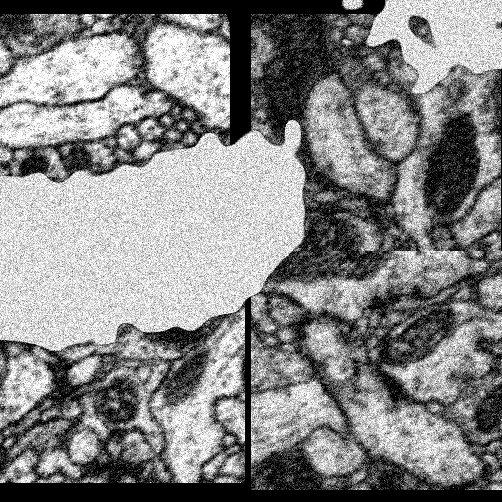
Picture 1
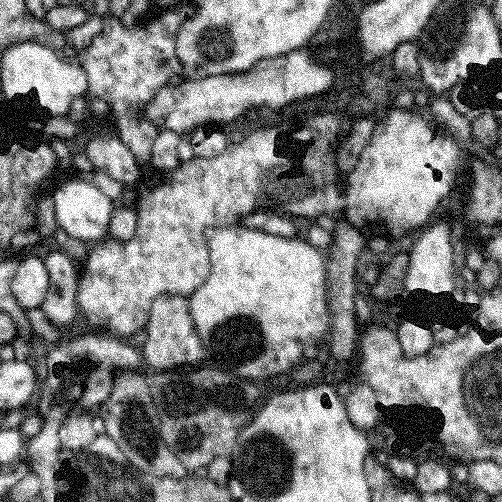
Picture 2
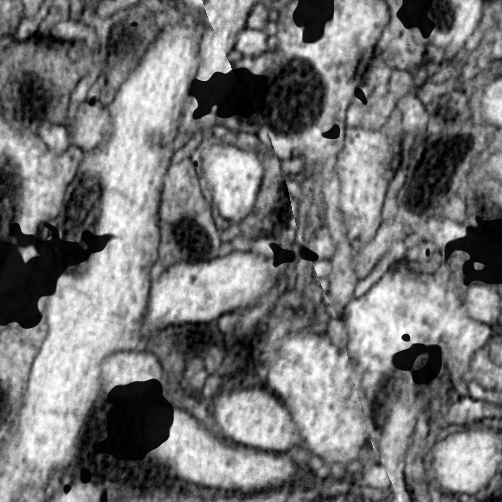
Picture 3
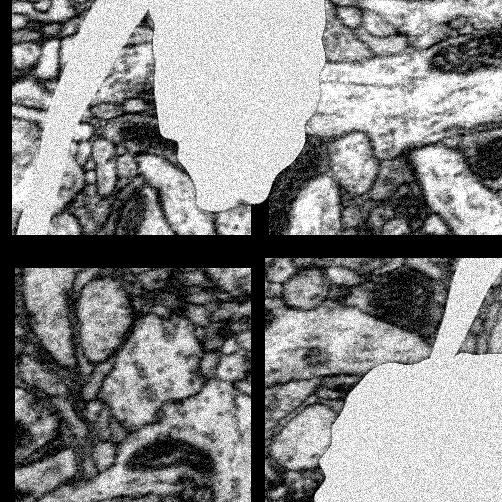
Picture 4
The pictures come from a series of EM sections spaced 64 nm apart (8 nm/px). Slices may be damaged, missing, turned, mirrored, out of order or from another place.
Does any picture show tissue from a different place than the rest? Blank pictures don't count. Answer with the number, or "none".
2

